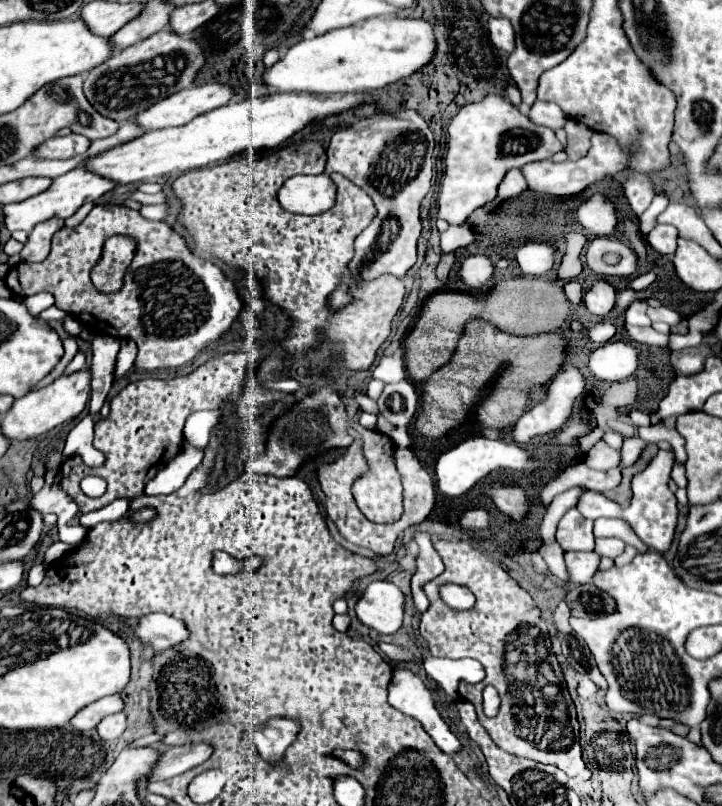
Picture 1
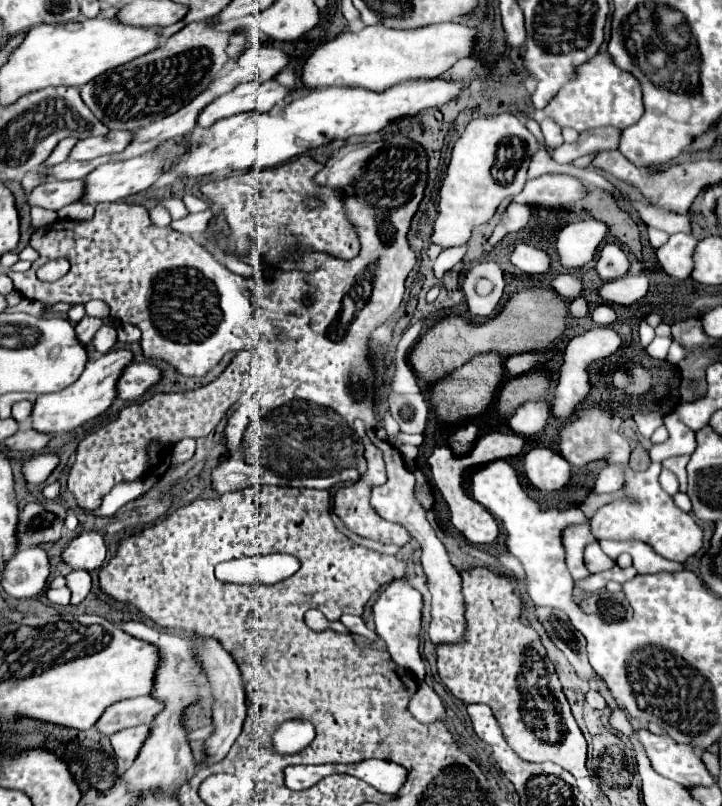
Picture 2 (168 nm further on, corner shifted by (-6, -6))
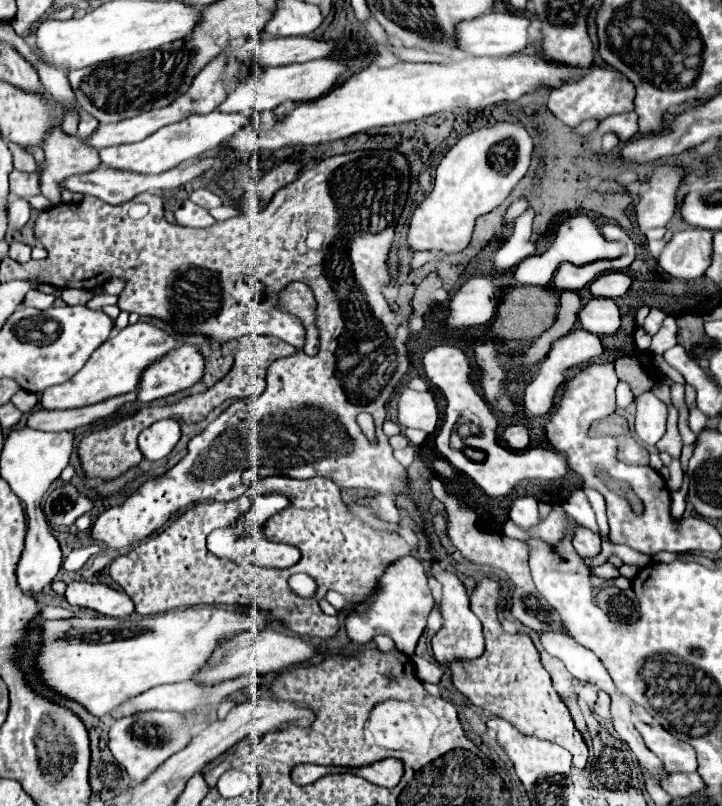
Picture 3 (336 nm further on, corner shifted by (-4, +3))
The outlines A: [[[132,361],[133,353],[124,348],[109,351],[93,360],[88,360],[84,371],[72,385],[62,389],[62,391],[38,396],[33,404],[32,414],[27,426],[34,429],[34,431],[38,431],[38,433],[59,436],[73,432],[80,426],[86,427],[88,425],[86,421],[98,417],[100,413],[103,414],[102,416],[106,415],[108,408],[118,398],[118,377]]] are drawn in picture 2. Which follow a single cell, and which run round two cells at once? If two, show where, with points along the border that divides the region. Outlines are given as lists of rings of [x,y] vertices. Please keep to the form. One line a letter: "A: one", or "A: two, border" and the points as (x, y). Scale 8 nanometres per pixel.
A: one

